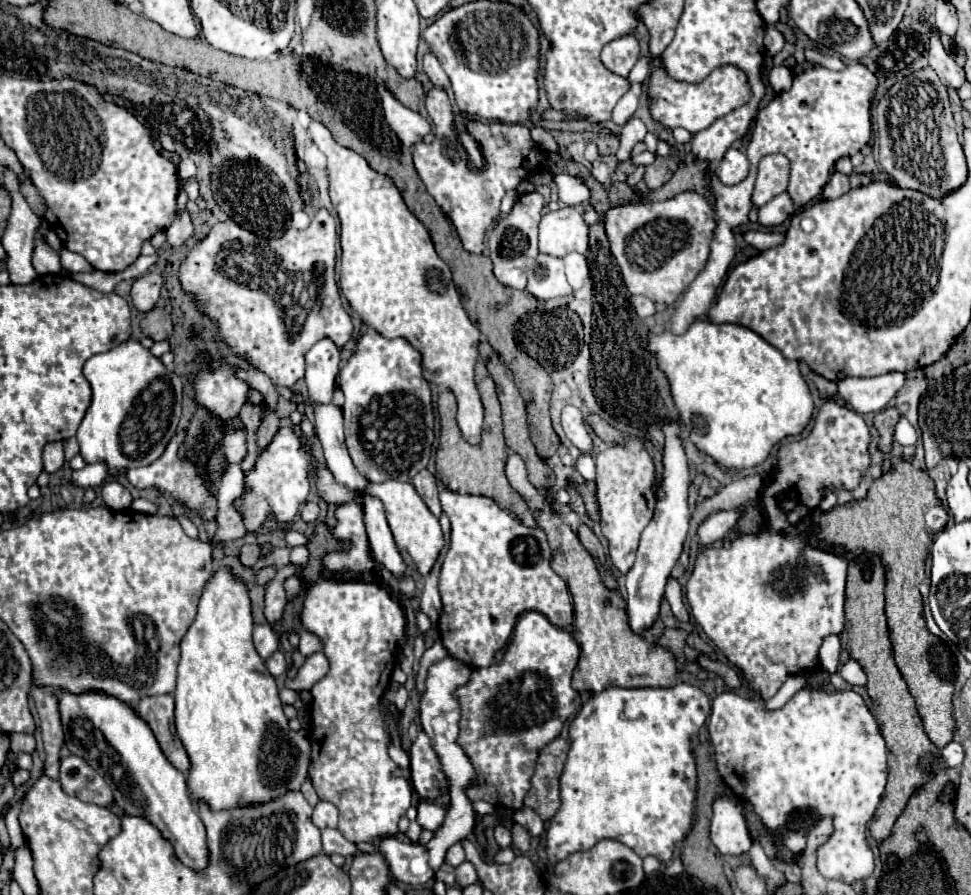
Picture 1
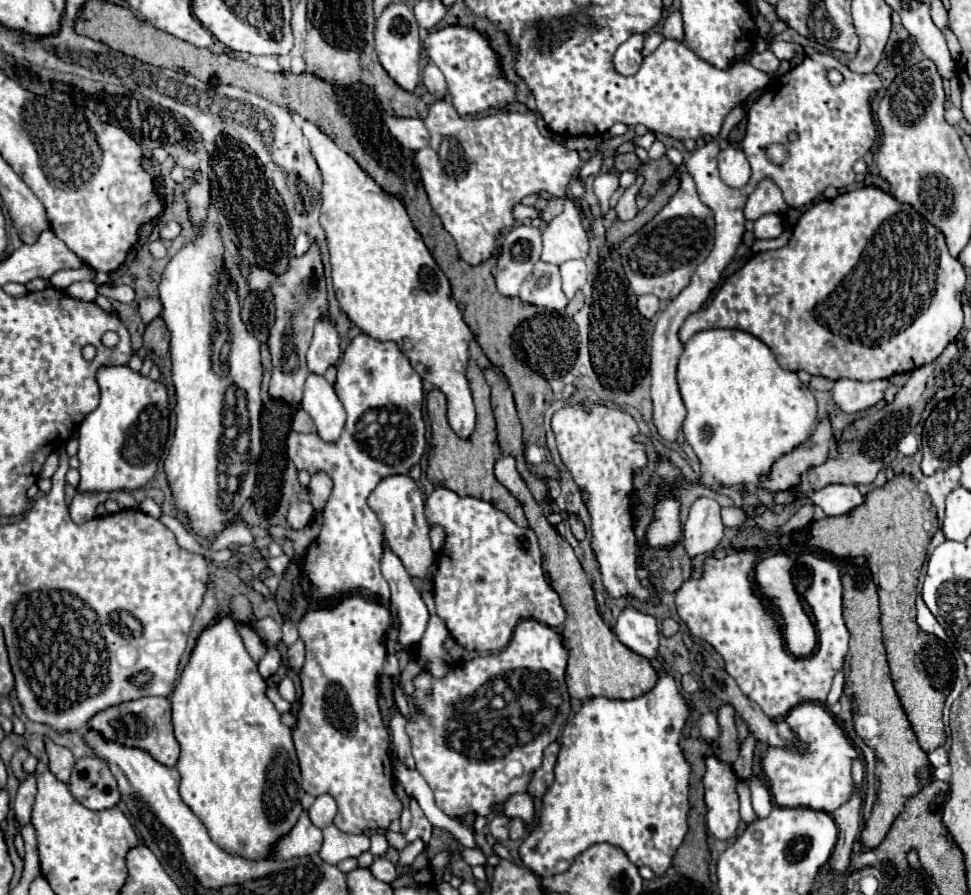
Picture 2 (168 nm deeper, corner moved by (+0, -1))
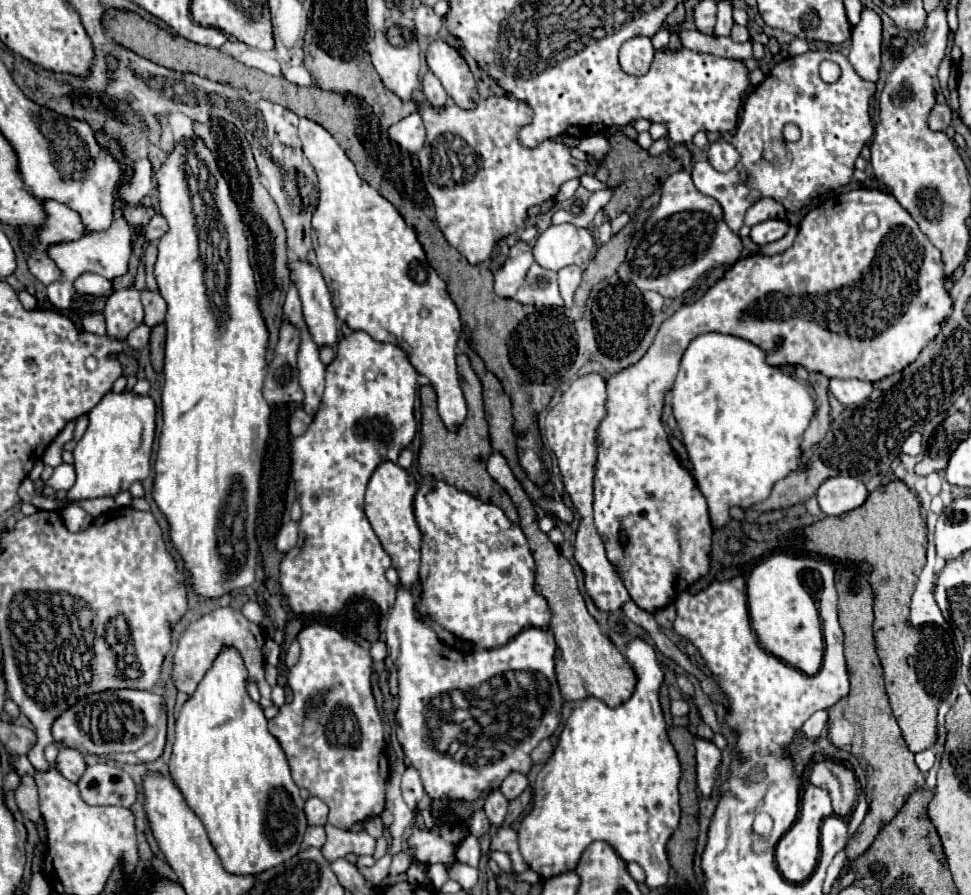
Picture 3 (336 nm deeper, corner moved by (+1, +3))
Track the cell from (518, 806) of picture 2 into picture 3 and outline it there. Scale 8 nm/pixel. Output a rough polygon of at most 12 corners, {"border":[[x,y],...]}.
{"border":[[510,773],[500,787],[508,801],[528,789],[522,773]]}

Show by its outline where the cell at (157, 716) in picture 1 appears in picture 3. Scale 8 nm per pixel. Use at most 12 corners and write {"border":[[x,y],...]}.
{"border":[[110,689],[52,725],[54,741],[122,763],[156,761],[164,697]]}

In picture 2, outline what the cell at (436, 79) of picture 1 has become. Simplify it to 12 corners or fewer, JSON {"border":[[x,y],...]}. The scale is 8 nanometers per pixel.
{"border":[[429,63],[423,85],[435,99],[447,95],[447,83],[439,67]]}

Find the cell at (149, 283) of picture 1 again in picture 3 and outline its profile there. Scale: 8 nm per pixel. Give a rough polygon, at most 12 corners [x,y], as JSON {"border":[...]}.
{"border":[[142,291],[144,323],[164,321],[166,301],[156,291]]}

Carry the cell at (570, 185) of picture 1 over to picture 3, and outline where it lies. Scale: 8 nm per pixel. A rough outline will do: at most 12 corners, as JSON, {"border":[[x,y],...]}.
{"border":[[428,105],[418,153],[444,237],[472,265],[586,163],[518,131],[532,107]]}

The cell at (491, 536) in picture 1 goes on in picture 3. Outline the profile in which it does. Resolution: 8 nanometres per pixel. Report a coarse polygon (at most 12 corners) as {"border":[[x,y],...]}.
{"border":[[414,497],[422,615],[482,649],[550,625],[520,525]]}

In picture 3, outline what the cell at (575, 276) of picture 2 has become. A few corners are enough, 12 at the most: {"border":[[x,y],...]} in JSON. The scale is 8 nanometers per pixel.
{"border":[[568,265],[558,271],[564,305],[572,305],[584,269]]}

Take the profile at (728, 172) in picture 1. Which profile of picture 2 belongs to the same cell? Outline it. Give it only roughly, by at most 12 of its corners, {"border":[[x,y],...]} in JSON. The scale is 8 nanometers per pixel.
{"border":[[721,149],[719,175],[725,185],[741,187],[751,167],[741,149]]}

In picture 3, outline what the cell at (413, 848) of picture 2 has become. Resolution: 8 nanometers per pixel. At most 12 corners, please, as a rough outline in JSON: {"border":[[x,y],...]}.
{"border":[[404,851],[392,859],[390,875],[404,873],[408,869],[410,855]]}

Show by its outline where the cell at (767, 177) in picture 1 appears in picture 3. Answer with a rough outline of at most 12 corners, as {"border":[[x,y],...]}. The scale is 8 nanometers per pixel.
{"border":[[770,197],[746,211],[748,227],[766,219],[786,219],[786,209]]}

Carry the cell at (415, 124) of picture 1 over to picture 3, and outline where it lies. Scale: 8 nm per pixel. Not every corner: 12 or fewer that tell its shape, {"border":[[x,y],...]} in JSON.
{"border":[[420,113],[388,129],[406,151],[418,153],[426,141]]}

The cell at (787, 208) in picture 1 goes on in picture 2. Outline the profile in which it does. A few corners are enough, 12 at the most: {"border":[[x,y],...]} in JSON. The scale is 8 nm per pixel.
{"border":[[779,215],[755,221],[757,239],[775,239],[783,233]]}

